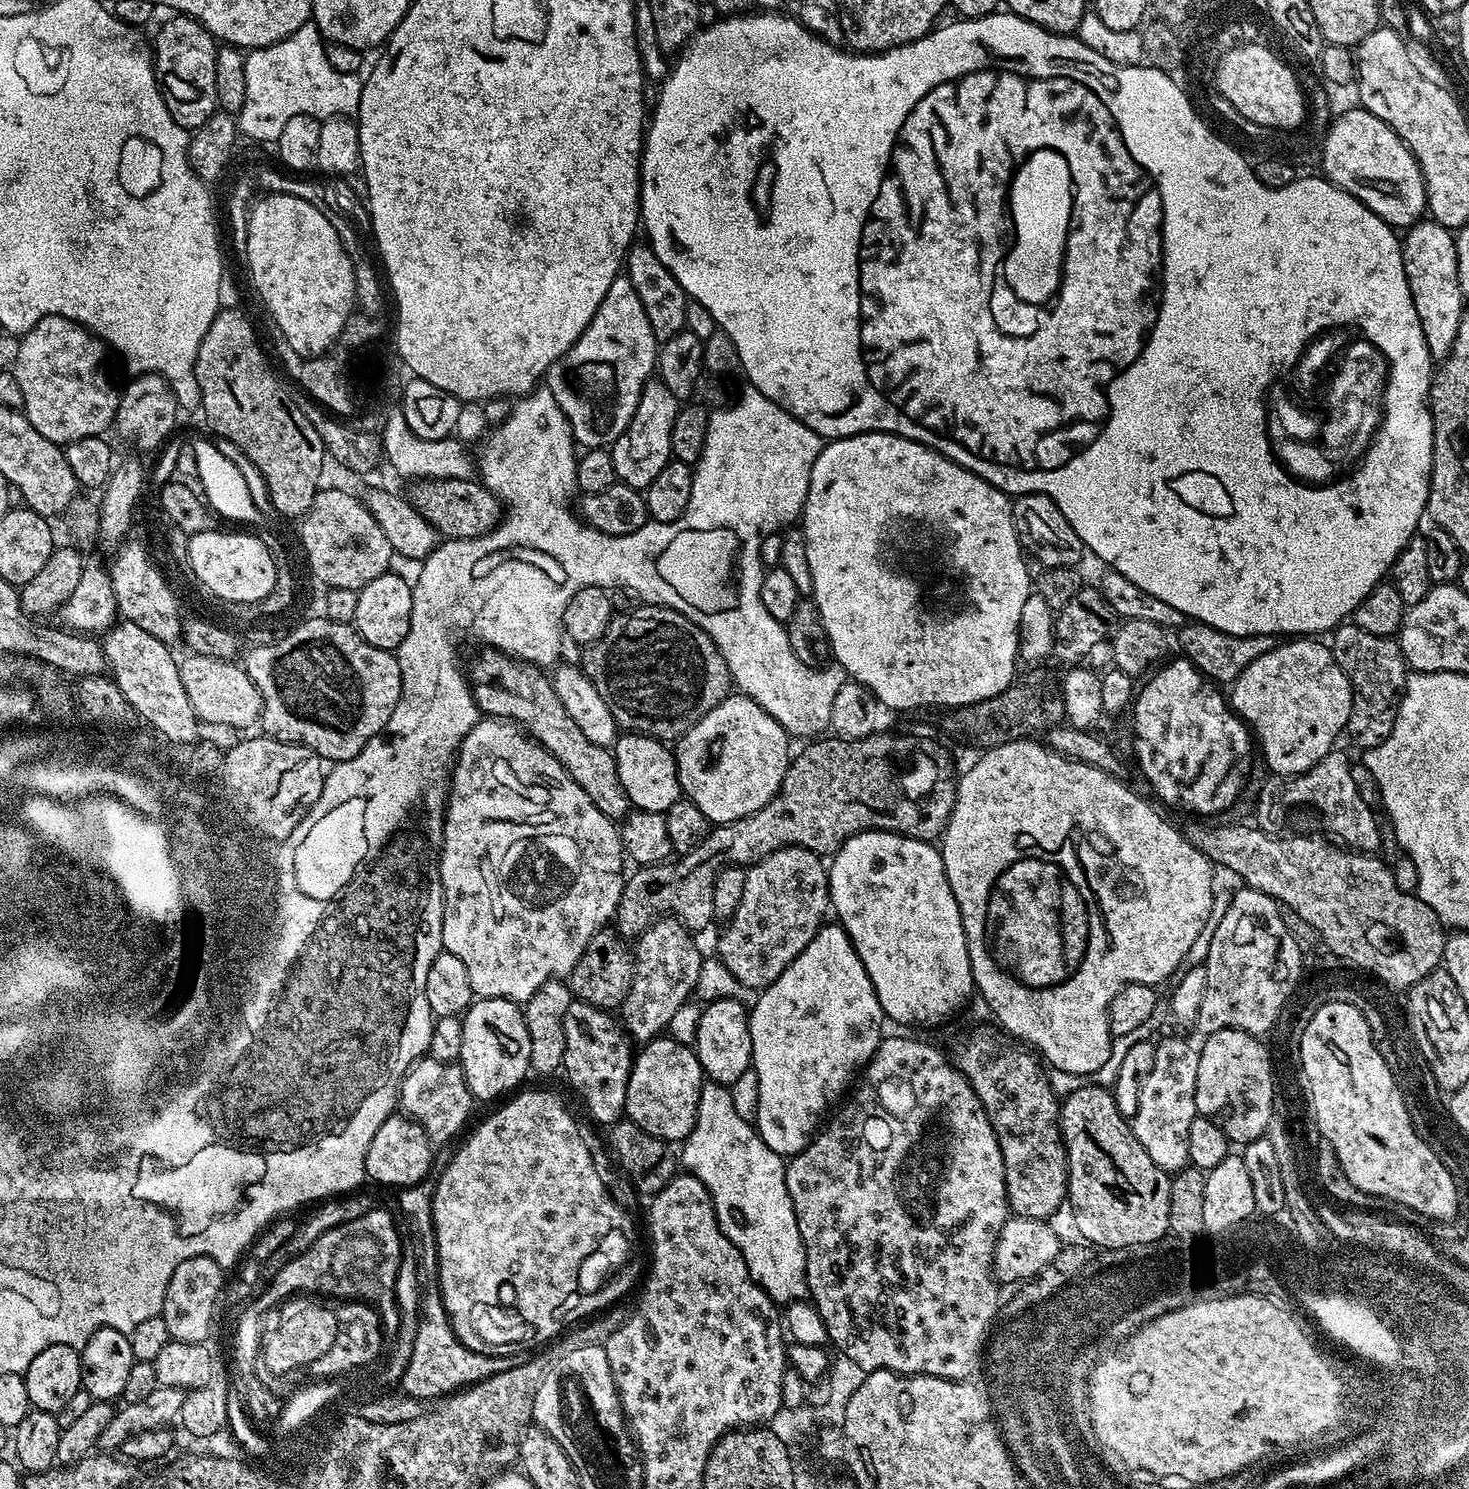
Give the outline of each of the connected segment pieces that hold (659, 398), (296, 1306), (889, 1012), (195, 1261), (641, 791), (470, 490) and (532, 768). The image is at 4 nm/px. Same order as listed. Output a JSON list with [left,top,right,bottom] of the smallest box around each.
[[610,378,678,490],[259,1298,339,1372],[827,830,974,1024],[161,1256,225,1344],[614,734,682,812],[406,479,502,540],[438,718,626,1002]]

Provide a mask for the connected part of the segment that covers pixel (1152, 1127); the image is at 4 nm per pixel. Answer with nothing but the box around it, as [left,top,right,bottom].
[1130,1036,1199,1174]

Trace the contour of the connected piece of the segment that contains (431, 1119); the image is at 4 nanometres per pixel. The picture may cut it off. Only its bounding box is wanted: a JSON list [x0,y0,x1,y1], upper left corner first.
[398,1054,474,1146]

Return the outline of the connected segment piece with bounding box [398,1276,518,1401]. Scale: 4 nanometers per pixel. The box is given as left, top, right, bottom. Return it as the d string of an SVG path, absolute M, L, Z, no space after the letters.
M424 1276L424 1287L420 1289L419 1301L419 1324L417 1326L417 1338L414 1340L413 1353L406 1358L408 1364L404 1368L404 1373L400 1376L399 1391L408 1396L418 1395L433 1397L437 1401L445 1396L452 1395L453 1392L460 1391L461 1388L470 1387L470 1380L480 1379L482 1376L490 1378L502 1370L512 1368L518 1363L516 1356L487 1356L481 1352L470 1350L454 1334L452 1323L448 1321L448 1311L444 1309L444 1300L440 1296L440 1278L432 1280L432 1276Z

